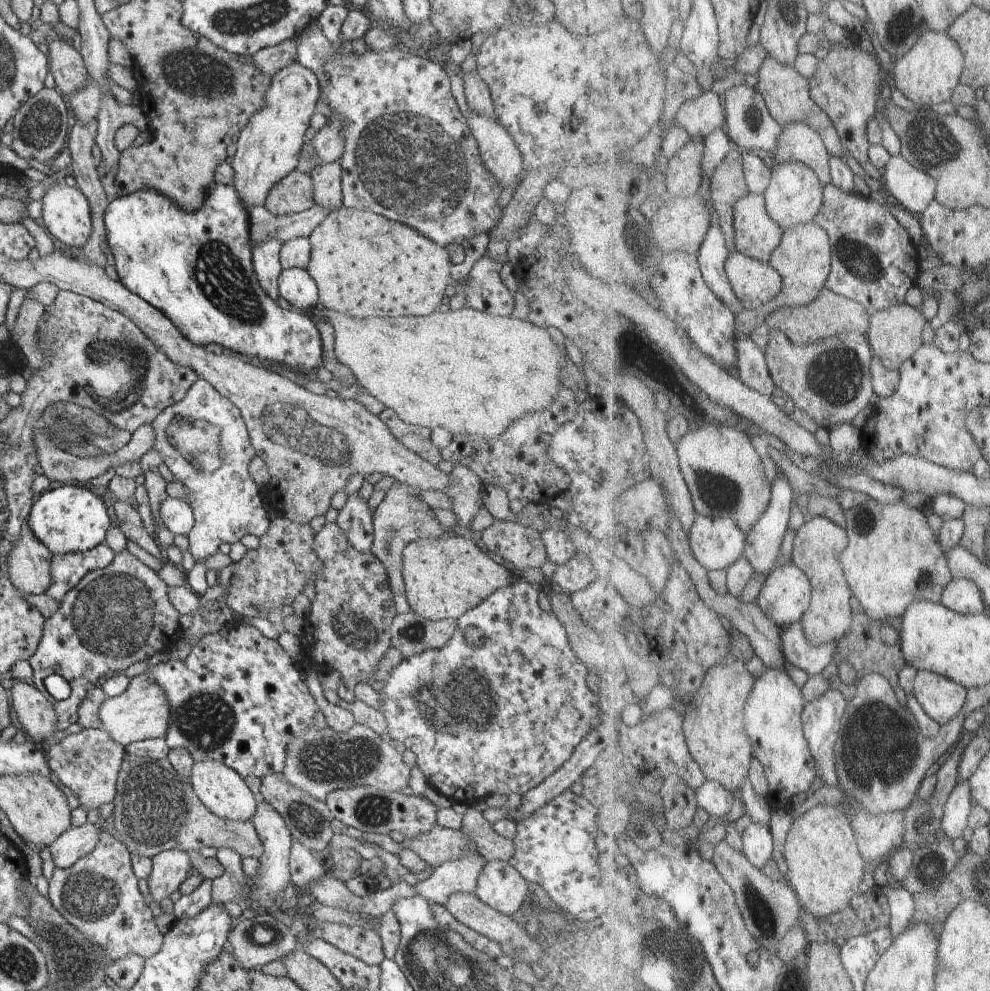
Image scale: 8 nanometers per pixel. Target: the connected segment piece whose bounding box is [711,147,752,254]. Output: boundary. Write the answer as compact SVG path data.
M740 147L732 149L727 161L716 171L711 186L716 222L725 230L733 254L740 251L735 217L737 204L752 192L747 179L745 153Z

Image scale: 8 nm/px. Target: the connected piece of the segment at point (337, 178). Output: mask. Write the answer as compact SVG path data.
M339 161L320 163L310 173L315 204L334 210L343 206L341 193L342 167Z

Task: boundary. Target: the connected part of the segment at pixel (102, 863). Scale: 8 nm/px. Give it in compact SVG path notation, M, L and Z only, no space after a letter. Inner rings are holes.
M103 829L96 848L90 854L84 855L71 867L54 869L49 879L47 898L73 927L86 936L85 940L92 944L94 950L101 954L105 953L111 962L116 963L120 958L125 958L132 952L148 958L160 952L165 935L160 933L156 927L155 917L152 915L152 910L144 903L137 880L131 865L131 854L128 847Z

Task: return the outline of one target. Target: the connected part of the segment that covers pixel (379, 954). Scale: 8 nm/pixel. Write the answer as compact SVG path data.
M324 921L312 934L367 965L379 965L385 959L381 936L373 928Z

